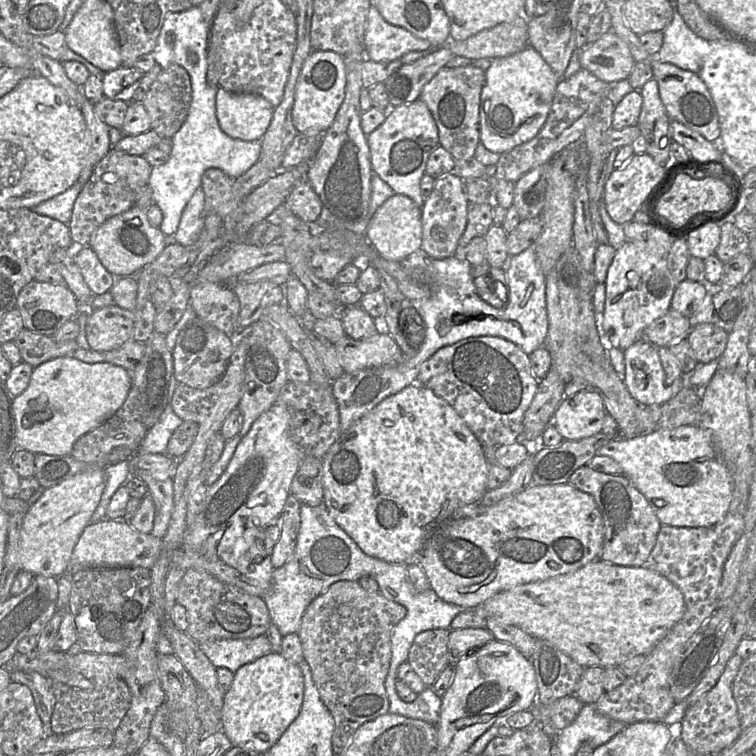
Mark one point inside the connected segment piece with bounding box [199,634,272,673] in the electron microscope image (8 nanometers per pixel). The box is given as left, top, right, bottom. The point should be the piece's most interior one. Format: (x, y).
(225, 653)

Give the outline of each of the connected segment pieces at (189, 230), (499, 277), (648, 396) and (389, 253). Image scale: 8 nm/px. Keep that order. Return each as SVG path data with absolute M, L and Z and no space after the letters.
M201 187L197 188L185 206L177 231L172 241L186 246L192 246L199 238L204 228L204 199Z
M484 262L471 267L473 282L480 298L495 308L503 308L508 302L509 285L506 273Z
M639 340L624 351L623 382L638 403L663 404L688 385L685 373L672 383L667 382L658 348L649 341Z
M394 194L375 211L367 225L365 236L381 257L401 262L421 248L422 208L408 196Z

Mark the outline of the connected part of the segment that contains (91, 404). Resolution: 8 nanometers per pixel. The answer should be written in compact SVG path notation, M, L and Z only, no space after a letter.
M59 357L34 367L28 387L13 400L18 449L34 454L70 455L81 436L116 413L130 389L129 371L111 363L85 363L74 357Z

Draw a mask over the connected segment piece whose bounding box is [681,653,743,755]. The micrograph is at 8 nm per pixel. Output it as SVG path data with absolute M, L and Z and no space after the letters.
M733 654L716 685L685 711L681 738L693 751L710 755L731 745L741 733L738 708L733 696L733 682L743 662L738 654Z

